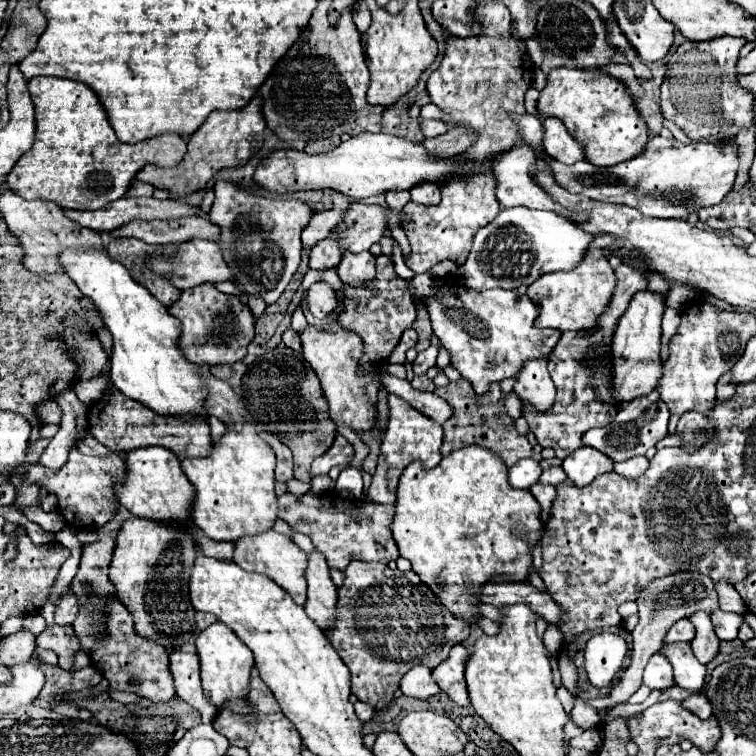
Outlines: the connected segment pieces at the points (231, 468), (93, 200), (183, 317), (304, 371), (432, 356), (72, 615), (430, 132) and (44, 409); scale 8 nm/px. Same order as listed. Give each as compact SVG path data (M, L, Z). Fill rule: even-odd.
M246 423L240 433L226 429L226 435L214 443L212 453L202 459L184 459L182 471L196 487L192 507L194 525L214 541L238 541L246 535L270 531L278 519L278 497L274 493L276 457L264 443L254 425Z
M34 77L28 91L36 113L34 145L6 177L8 189L24 199L54 201L62 209L100 209L120 199L144 165L174 167L186 153L186 141L178 135L160 135L136 145L118 141L98 95L80 81Z
M212 283L182 291L182 297L168 307L170 315L182 323L180 349L196 365L224 365L242 361L248 343L254 339L254 317L236 295L220 293Z
M284 345L266 351L242 377L242 401L262 431L276 435L294 453L294 477L310 483L310 465L326 453L336 437L336 425L328 417L328 403L322 395L320 381L302 353Z
M430 345L426 351L418 353L418 357L412 365L414 375L424 375L430 367L434 367L436 365L436 355L438 355L438 347L434 347L434 345Z
M68 591L56 607L56 623L58 625L72 625L76 617L78 617L78 603L76 603L76 597L72 595L72 591Z
M424 119L424 121L420 123L420 129L422 129L422 133L424 133L426 139L432 139L432 137L444 135L450 127L448 127L446 123L442 123L442 121L430 121L430 119Z
M56 401L42 403L36 413L38 413L38 417L40 417L42 423L60 423L60 419L62 419L62 411L60 411L60 407L58 407Z

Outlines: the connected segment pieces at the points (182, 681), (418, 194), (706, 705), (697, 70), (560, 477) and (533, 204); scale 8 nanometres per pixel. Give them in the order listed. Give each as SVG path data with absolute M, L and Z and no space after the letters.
M174 651L170 655L170 673L174 677L174 687L178 697L184 699L194 709L198 709L202 713L204 723L212 723L216 717L216 709L210 705L210 701L202 693L198 655Z
M422 183L420 187L412 187L412 201L420 205L438 205L440 203L440 187L432 183Z
M692 693L690 697L686 697L682 701L682 707L692 711L694 715L698 715L700 719L708 719L712 715L712 705L704 693Z
M732 37L702 43L686 41L670 57L666 79L662 83L660 111L664 119L674 121L692 141L732 141L740 129L752 125L752 95L736 83L736 59L742 47L744 41Z
M552 467L552 469L546 469L546 471L542 471L542 475L540 475L540 483L548 483L548 485L556 485L556 483L560 483L560 481L564 481L566 479L566 473L564 473L564 469L562 467Z
M514 145L508 151L502 151L492 159L492 177L496 179L496 199L502 207L528 207L528 209L544 209L544 211L554 211L566 219L570 219L570 211L564 209L562 205L554 203L554 199L536 183L536 159L538 151L534 147L524 145Z

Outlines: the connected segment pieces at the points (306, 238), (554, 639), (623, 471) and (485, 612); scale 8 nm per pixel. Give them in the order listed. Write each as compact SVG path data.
M330 191L330 197L334 203L334 209L314 213L310 219L310 225L302 231L302 247L304 249L312 249L316 245L316 241L320 243L332 231L332 227L338 223L338 219L346 213L346 207L348 207L346 197L336 191Z
M549 624L543 635L543 642L549 654L559 654L563 644L563 635L560 635L560 629L554 624Z
M632 457L628 461L622 461L622 463L614 465L614 471L622 477L628 477L628 479L640 477L646 469L648 469L648 459L646 457Z
M481 603L477 605L477 608L482 616L495 622L500 621L503 616L500 609L493 605Z

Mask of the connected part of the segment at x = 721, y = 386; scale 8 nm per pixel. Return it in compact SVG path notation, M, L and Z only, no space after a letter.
M726 373L726 375L718 381L718 399L722 399L722 401L730 399L730 395L734 395L734 387L736 387L736 383L732 383L732 375Z

